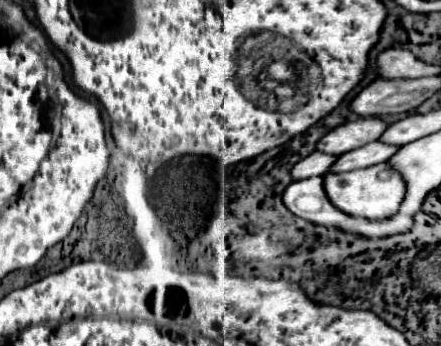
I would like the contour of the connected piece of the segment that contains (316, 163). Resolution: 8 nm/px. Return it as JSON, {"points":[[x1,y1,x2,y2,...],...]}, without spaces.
{"points":[[312,152,310,156,302,158,300,162,296,162,290,168,290,176,292,176,292,180,304,180,304,178,310,178,310,176,324,176,334,160,336,160,336,156]]}

